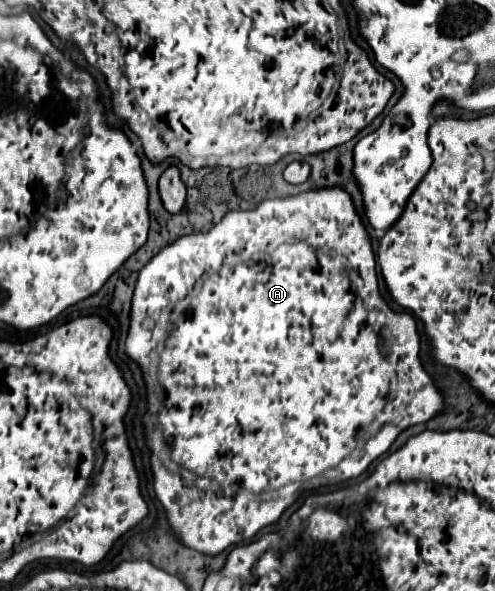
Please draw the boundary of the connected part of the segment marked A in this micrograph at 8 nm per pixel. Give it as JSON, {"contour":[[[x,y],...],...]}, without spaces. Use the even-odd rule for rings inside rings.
{"contour":[[[338,187],[310,191],[310,193],[302,193],[302,195],[286,197],[286,199],[268,199],[268,201],[260,203],[254,211],[230,211],[222,219],[222,223],[214,225],[208,233],[186,235],[186,237],[176,239],[174,245],[164,247],[140,271],[138,281],[136,281],[134,299],[132,299],[132,321],[130,321],[126,351],[145,374],[146,364],[151,363],[150,355],[152,355],[152,349],[160,343],[158,337],[166,337],[164,339],[164,351],[160,355],[158,381],[168,391],[168,405],[158,415],[158,425],[164,429],[164,439],[168,441],[168,445],[172,449],[174,461],[180,467],[184,467],[184,469],[188,469],[194,475],[204,479],[204,481],[192,481],[192,479],[186,477],[186,471],[180,471],[180,473],[168,473],[170,477],[166,481],[160,481],[160,489],[164,489],[164,491],[158,491],[158,495],[166,495],[166,497],[158,497],[158,499],[164,505],[164,509],[168,513],[168,521],[170,521],[170,525],[172,525],[172,529],[178,535],[182,545],[192,547],[192,549],[196,549],[200,553],[216,555],[216,553],[222,553],[226,547],[230,547],[234,543],[240,543],[244,539],[252,539],[260,531],[260,527],[278,521],[282,511],[296,501],[300,491],[312,487],[312,481],[316,481],[314,479],[316,475],[324,473],[326,469],[340,469],[340,473],[332,473],[330,471],[324,477],[328,481],[330,479],[338,481],[342,477],[344,479],[358,477],[360,473],[364,473],[368,469],[368,465],[376,457],[386,453],[386,449],[392,445],[392,441],[398,437],[398,433],[402,429],[406,429],[408,425],[424,423],[424,421],[432,419],[436,413],[442,411],[442,407],[444,407],[442,395],[434,387],[430,375],[424,371],[424,367],[420,363],[420,357],[418,357],[418,351],[420,351],[420,343],[418,341],[420,339],[418,339],[414,317],[410,313],[392,313],[392,317],[386,319],[386,335],[382,331],[376,331],[376,327],[370,325],[370,315],[366,311],[366,305],[364,305],[364,301],[360,299],[360,295],[356,291],[360,285],[378,285],[376,269],[374,269],[374,253],[372,253],[372,245],[370,245],[368,233],[366,233],[358,213],[354,211],[350,195],[346,191],[342,191],[342,189],[338,189]],[[208,269],[216,269],[216,275],[212,275],[204,283],[204,287],[202,287],[202,291],[198,295],[198,301],[196,301],[196,309],[194,309],[196,313],[192,313],[192,317],[188,321],[178,321],[172,327],[172,311],[174,311],[174,307],[196,287],[196,283],[200,281],[200,277]],[[360,439],[362,439],[362,455],[358,455],[358,447],[356,447]],[[218,475],[226,477],[226,479],[222,479],[222,481],[226,481],[224,483],[228,487],[226,491],[220,491],[218,485],[212,483],[214,477],[218,477]]]}

